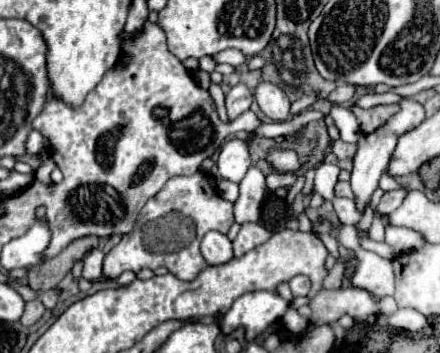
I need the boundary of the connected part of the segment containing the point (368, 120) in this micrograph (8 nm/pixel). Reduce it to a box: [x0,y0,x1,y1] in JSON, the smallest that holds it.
[351,105,399,133]

